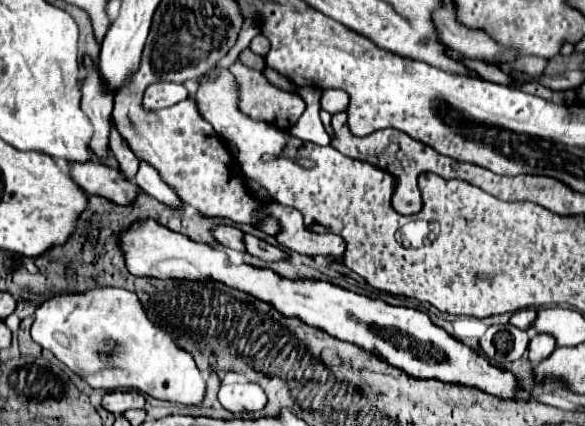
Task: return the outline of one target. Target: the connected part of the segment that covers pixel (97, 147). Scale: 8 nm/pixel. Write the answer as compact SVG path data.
M85 57L87 65L87 85L83 87L83 111L89 117L95 135L91 139L91 151L105 159L109 157L109 129L111 129L111 111L113 111L113 97L109 93L101 93L101 79L97 67Z

